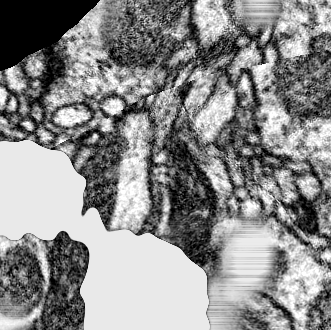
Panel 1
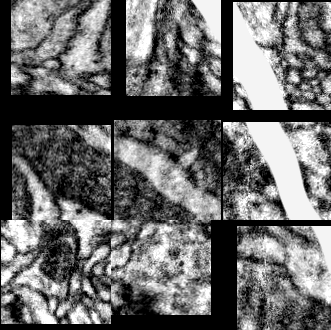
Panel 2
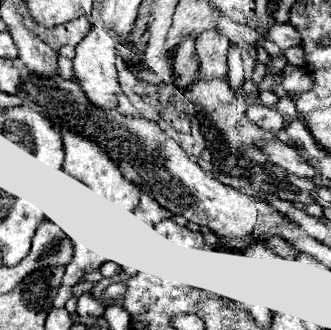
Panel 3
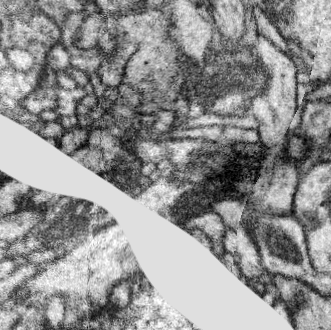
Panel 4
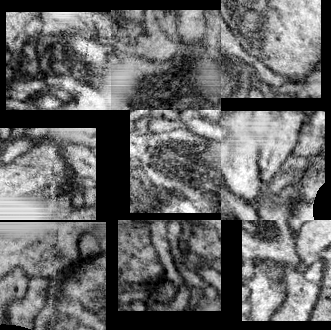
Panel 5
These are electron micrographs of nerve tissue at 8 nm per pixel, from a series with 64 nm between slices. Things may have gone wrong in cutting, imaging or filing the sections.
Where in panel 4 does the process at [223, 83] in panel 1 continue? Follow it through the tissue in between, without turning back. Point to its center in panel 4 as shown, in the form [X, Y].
[6, 229]

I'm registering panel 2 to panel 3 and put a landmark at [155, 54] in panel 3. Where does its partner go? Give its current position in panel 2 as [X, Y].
[176, 68]

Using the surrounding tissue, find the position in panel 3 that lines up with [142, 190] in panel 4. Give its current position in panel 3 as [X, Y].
[218, 182]

